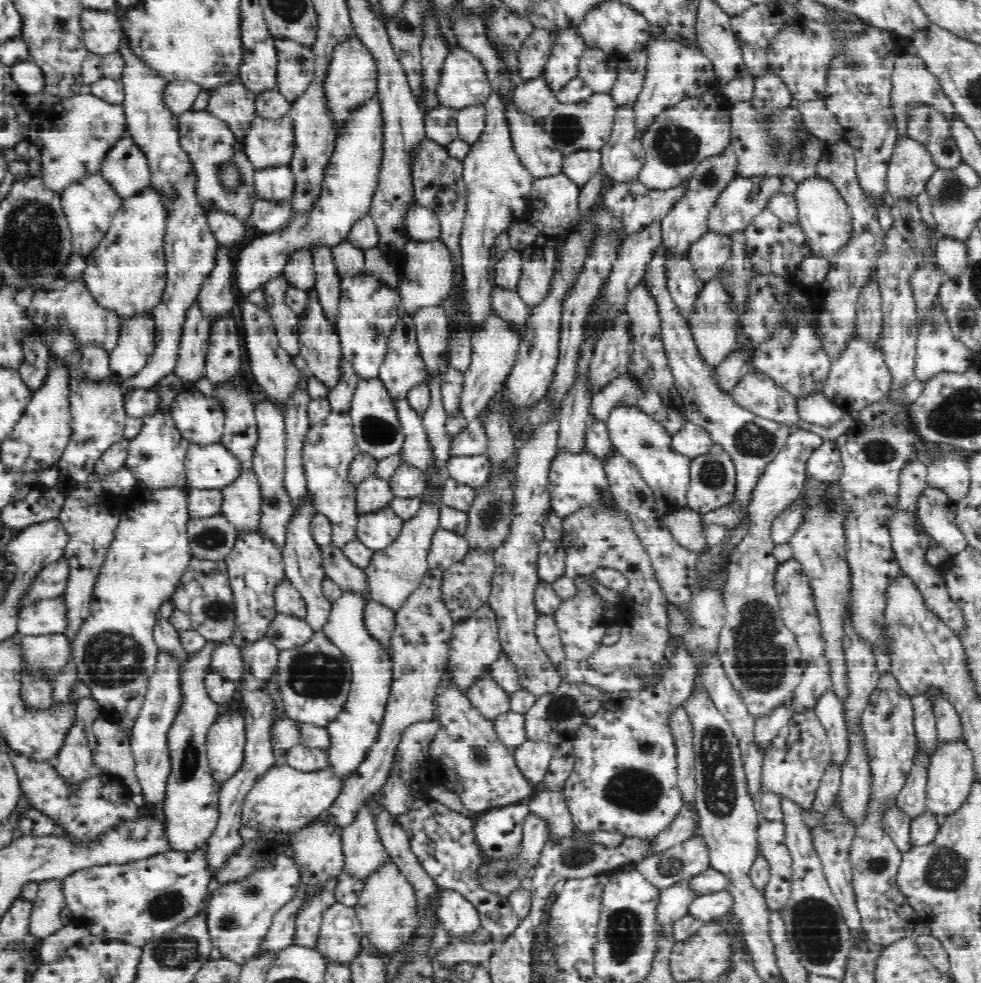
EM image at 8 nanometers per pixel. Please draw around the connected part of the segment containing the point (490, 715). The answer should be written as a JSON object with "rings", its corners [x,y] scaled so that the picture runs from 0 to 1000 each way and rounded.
{"rings":[[[501,685],[485,693],[475,708],[479,711],[480,717],[497,732],[503,733],[506,728],[521,723],[520,706],[515,705],[503,693]]]}

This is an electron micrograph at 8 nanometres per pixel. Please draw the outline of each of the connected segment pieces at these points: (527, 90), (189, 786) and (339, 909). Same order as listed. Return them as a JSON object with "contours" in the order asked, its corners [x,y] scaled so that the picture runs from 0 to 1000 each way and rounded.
{"contours":[[[[555,75],[540,82],[527,83],[522,98],[527,112],[544,123],[558,120],[570,106],[567,95],[563,95],[556,86]]],[[[210,653],[200,666],[194,666],[191,675],[183,683],[187,701],[187,718],[171,746],[171,763],[174,766],[174,786],[167,814],[167,828],[171,857],[174,863],[183,868],[196,868],[208,864],[223,835],[223,802],[216,791],[211,770],[211,749],[213,741],[222,727],[222,715],[211,705],[208,691],[214,681],[214,667],[226,653]]],[[[345,918],[329,928],[324,967],[334,976],[357,983],[369,965],[367,955],[371,951],[360,923]]]]}

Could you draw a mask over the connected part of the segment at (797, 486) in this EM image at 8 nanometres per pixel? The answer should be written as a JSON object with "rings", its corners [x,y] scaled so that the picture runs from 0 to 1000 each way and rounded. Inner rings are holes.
{"rings":[[[807,436],[799,456],[782,472],[771,496],[767,502],[766,510],[760,517],[765,531],[762,543],[744,564],[742,588],[738,594],[738,635],[733,645],[731,667],[734,669],[739,686],[745,692],[747,699],[758,713],[758,718],[764,728],[769,733],[781,729],[790,721],[797,720],[806,714],[809,703],[820,687],[824,675],[818,671],[815,661],[812,659],[811,648],[806,641],[800,638],[796,628],[795,614],[790,602],[790,585],[793,570],[789,567],[790,554],[787,552],[786,536],[788,530],[801,519],[813,505],[818,505],[819,496],[824,482],[822,482],[822,470],[827,460],[830,460],[838,446],[827,438]]]}

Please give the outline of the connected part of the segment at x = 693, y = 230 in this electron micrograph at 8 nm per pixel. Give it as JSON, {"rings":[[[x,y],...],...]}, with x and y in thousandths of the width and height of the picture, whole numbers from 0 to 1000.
{"rings":[[[736,153],[730,159],[716,163],[707,171],[706,177],[699,183],[700,195],[674,224],[675,250],[679,252],[682,260],[700,262],[701,252],[707,248],[716,238],[722,236],[721,220],[727,214],[731,201],[738,195],[742,186],[752,181],[752,162],[744,153]]]}

